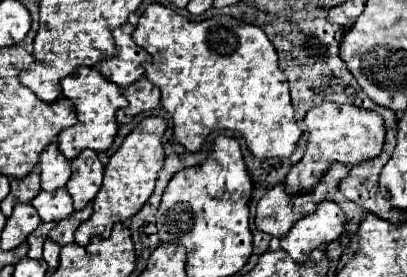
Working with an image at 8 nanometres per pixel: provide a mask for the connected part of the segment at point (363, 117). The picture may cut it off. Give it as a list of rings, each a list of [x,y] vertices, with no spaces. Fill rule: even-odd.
[[[323,102],[311,108],[305,116],[305,124],[309,126],[309,144],[301,162],[297,162],[285,178],[285,192],[299,194],[313,190],[321,178],[327,174],[333,162],[341,162],[345,166],[355,166],[365,160],[371,160],[381,154],[385,144],[385,126],[383,118],[371,110],[359,110],[355,106],[339,106],[331,102]]]

